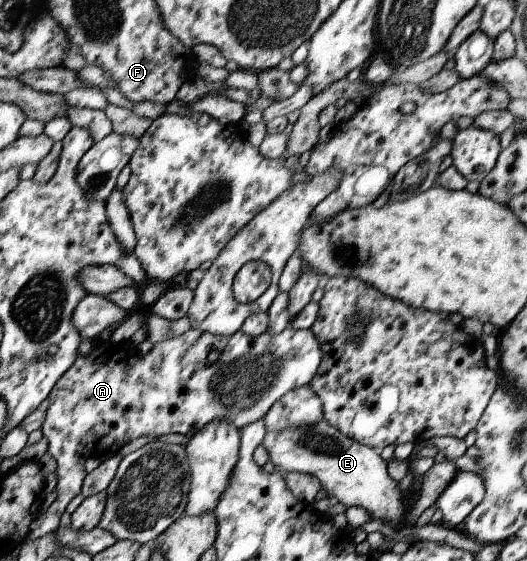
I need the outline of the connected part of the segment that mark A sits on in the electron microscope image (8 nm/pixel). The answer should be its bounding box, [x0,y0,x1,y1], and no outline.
[28,326,322,539]

